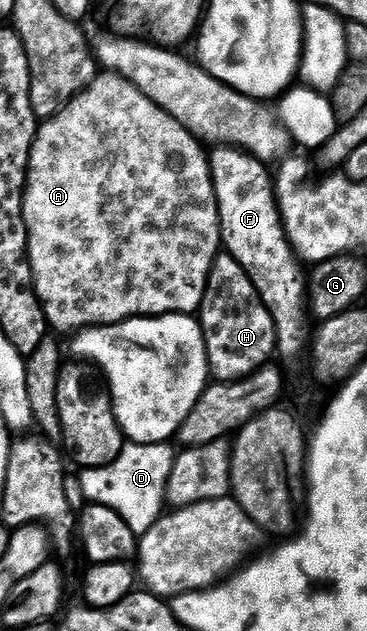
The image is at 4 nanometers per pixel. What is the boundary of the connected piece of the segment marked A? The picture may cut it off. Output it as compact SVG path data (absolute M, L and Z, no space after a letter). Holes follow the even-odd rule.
M99 74L91 83L85 92L75 97L73 101L73 109L83 120L63 120L64 118L52 118L42 121L38 125L35 133L35 145L31 147L31 161L27 167L27 187L23 193L23 221L27 227L27 255L26 259L31 265L31 276L35 280L35 292L39 296L39 303L43 306L43 313L47 316L47 323L52 329L55 328L59 332L68 332L74 334L85 328L94 328L105 324L122 324L125 320L133 320L136 318L150 318L152 316L170 316L172 314L195 314L198 313L203 295L207 289L207 279L211 277L211 267L216 256L221 252L221 237L219 235L219 207L217 206L217 198L215 197L215 187L211 181L211 165L209 163L208 153L203 152L203 148L199 145L200 141L193 135L189 129L179 121L175 121L165 110L158 108L145 94L138 91L134 85L128 83L122 76L116 74ZM111 111L113 115L108 120L103 120L102 112Z

